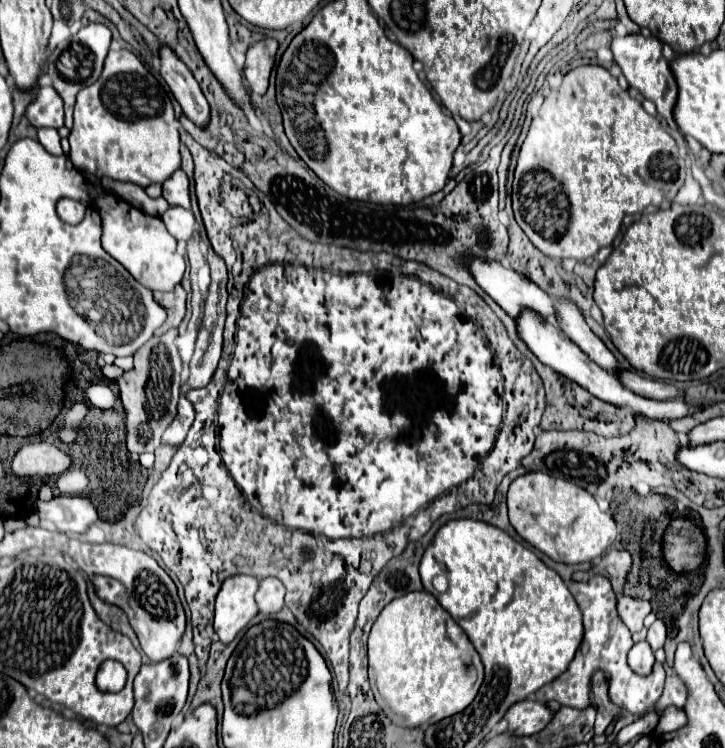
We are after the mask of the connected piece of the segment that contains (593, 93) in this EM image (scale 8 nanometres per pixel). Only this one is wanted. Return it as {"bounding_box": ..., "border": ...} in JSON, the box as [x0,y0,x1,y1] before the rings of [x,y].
{"bounding_box":[511,66,685,260],"border":[[[579,66],[579,68],[575,68],[575,70],[571,70],[571,72],[567,72],[563,76],[561,86],[557,90],[553,90],[545,98],[539,114],[531,120],[531,126],[529,126],[525,142],[521,144],[519,158],[517,158],[517,168],[515,168],[513,194],[511,194],[511,198],[513,198],[513,212],[515,212],[515,220],[519,222],[519,226],[527,234],[527,238],[543,254],[547,254],[551,258],[587,260],[587,258],[593,258],[599,248],[609,246],[615,240],[615,236],[617,236],[617,232],[621,228],[621,222],[623,222],[623,218],[627,214],[643,212],[649,204],[661,206],[663,202],[671,202],[675,198],[675,194],[679,192],[679,188],[683,186],[683,180],[685,180],[685,162],[683,162],[683,158],[677,152],[675,140],[661,128],[659,120],[655,116],[647,114],[643,110],[643,106],[635,98],[631,98],[631,94],[619,86],[617,78],[613,78],[603,66]]]}

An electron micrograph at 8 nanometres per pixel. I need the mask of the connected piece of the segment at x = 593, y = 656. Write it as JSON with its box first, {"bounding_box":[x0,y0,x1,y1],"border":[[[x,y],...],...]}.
{"bounding_box":[535,576,666,714],"border":[[[593,576],[587,582],[569,582],[569,590],[573,594],[573,598],[577,600],[581,614],[583,614],[583,640],[581,646],[577,648],[577,654],[573,658],[573,662],[569,664],[569,668],[555,678],[555,682],[549,682],[545,686],[541,686],[535,696],[539,702],[559,702],[563,706],[573,706],[573,708],[585,708],[589,704],[589,682],[591,676],[597,670],[603,670],[607,680],[609,680],[609,696],[611,700],[633,714],[643,714],[647,710],[651,710],[653,702],[659,700],[659,696],[664,689],[666,672],[663,664],[655,662],[653,672],[649,676],[639,676],[635,674],[629,664],[627,664],[627,654],[631,650],[631,632],[629,628],[621,622],[621,618],[617,616],[615,610],[615,594],[611,588],[611,582],[605,576]]]}

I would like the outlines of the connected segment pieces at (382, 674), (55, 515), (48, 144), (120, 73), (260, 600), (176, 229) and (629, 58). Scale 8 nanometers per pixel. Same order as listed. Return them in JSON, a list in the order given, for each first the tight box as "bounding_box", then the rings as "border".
[{"bounding_box":[369,590,483,728],"border":[[[425,590],[395,598],[381,610],[369,634],[369,668],[375,674],[375,686],[393,712],[395,722],[405,728],[435,724],[447,716],[463,712],[483,684],[483,664],[471,640],[451,614],[441,608],[435,596]]]},{"bounding_box":[37,496,99,534],"border":[[[57,496],[51,502],[39,500],[37,514],[41,520],[49,520],[55,528],[69,534],[83,534],[99,520],[93,504],[79,496]]]},{"bounding_box":[37,128,63,156],"border":[[[43,128],[37,132],[39,134],[39,142],[43,144],[43,148],[53,154],[53,156],[61,156],[63,150],[61,150],[61,144],[59,144],[59,134],[55,128]]]},{"bounding_box":[69,50,181,188],"border":[[[109,50],[103,72],[99,80],[77,94],[75,104],[75,124],[69,134],[71,152],[69,158],[77,170],[85,170],[89,174],[111,176],[113,180],[127,180],[145,188],[147,184],[163,184],[173,170],[181,166],[179,154],[179,124],[173,112],[173,106],[161,88],[161,84],[147,72],[141,60],[129,50]]]},{"bounding_box":[255,576,285,616],"border":[[[273,576],[265,578],[263,582],[259,582],[259,590],[255,594],[259,612],[267,616],[267,614],[273,614],[273,612],[281,610],[283,608],[283,596],[285,596],[283,582],[273,578]]]},{"bounding_box":[161,206,195,242],"border":[[[169,206],[167,212],[163,212],[161,220],[165,222],[169,234],[179,240],[179,242],[187,242],[193,234],[193,226],[195,226],[195,218],[193,212],[179,208],[179,206]]]},{"bounding_box":[611,34,677,128],"border":[[[643,34],[617,36],[611,40],[611,52],[613,52],[613,60],[619,64],[623,76],[627,78],[629,86],[637,88],[643,94],[643,98],[655,102],[659,116],[665,118],[671,128],[675,128],[671,110],[673,110],[675,98],[677,98],[677,84],[671,74],[669,62],[661,54],[661,40],[657,40],[655,36],[643,36]]]}]

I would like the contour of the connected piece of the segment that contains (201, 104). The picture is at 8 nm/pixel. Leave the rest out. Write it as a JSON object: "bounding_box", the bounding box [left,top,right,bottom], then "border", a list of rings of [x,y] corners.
{"bounding_box":[159,44,209,128],"border":[[[165,44],[159,46],[159,60],[161,60],[159,72],[161,72],[163,80],[167,82],[167,86],[171,88],[175,100],[181,104],[183,114],[187,118],[191,118],[197,126],[201,126],[201,128],[207,126],[209,104],[207,104],[197,80],[189,72],[189,68]]]}

